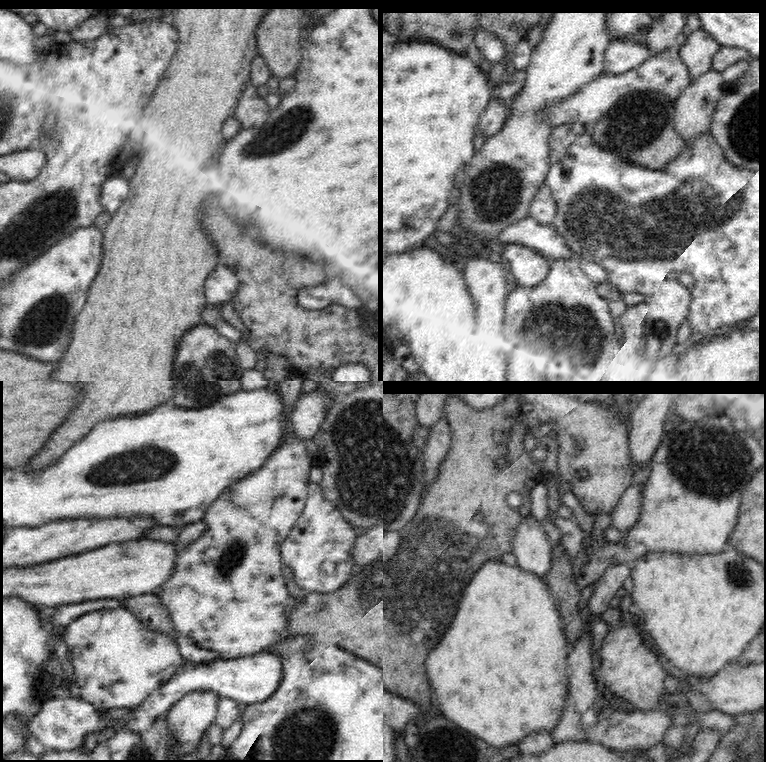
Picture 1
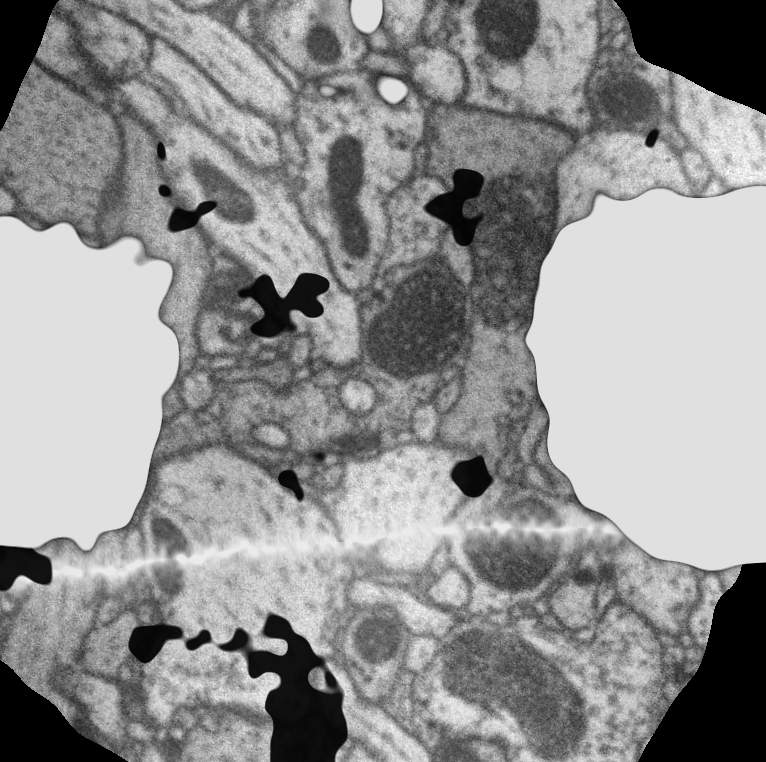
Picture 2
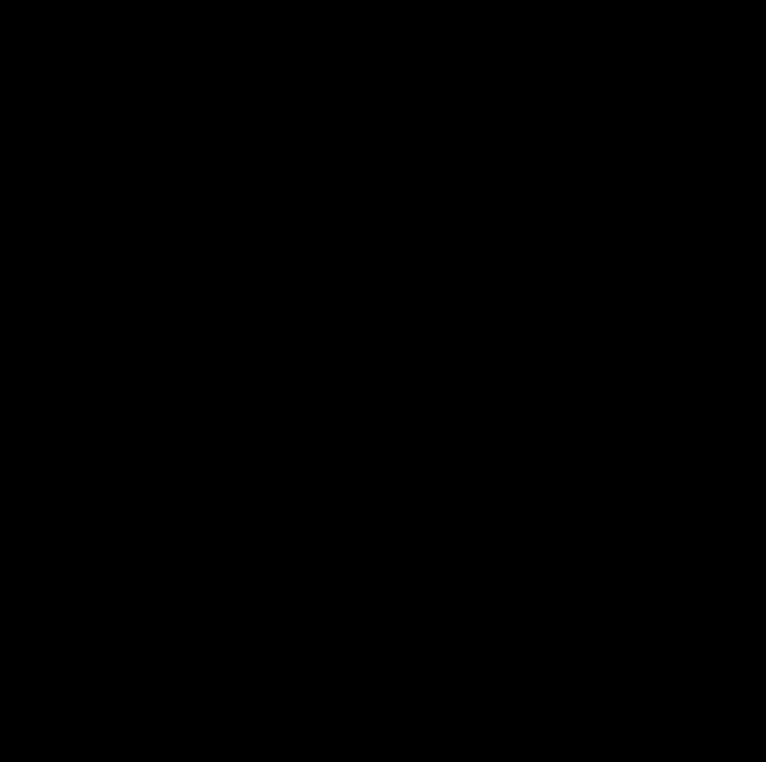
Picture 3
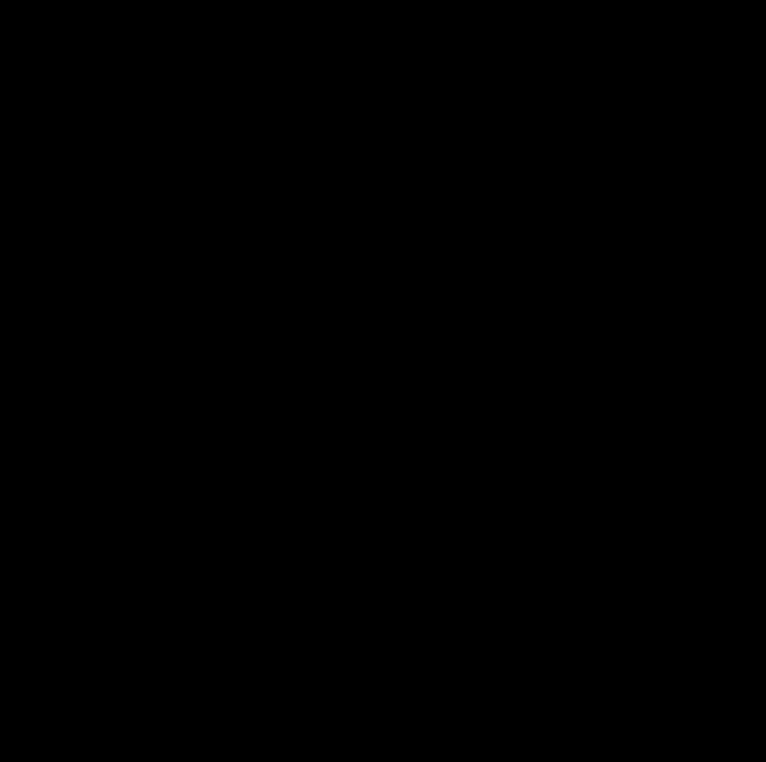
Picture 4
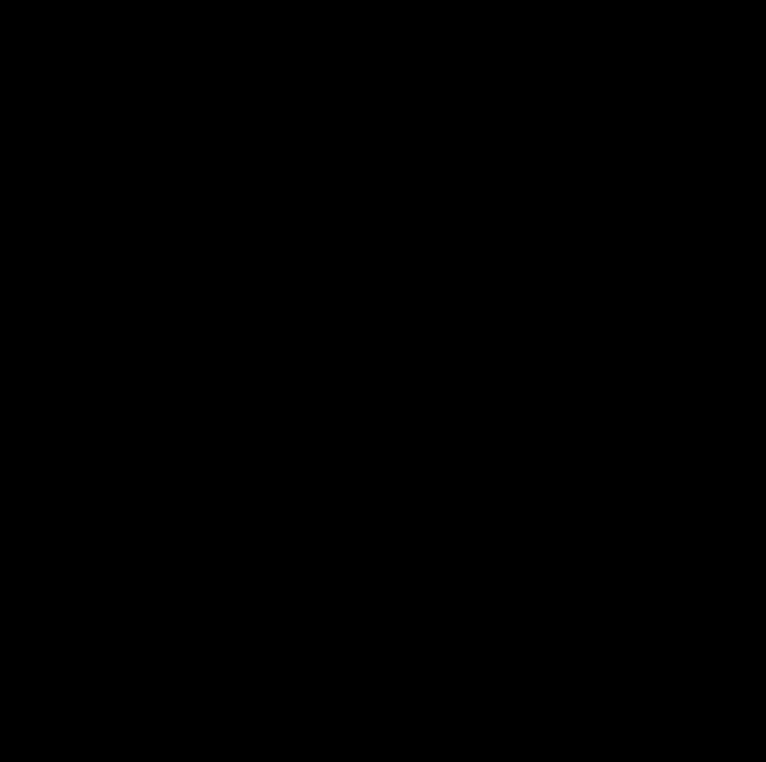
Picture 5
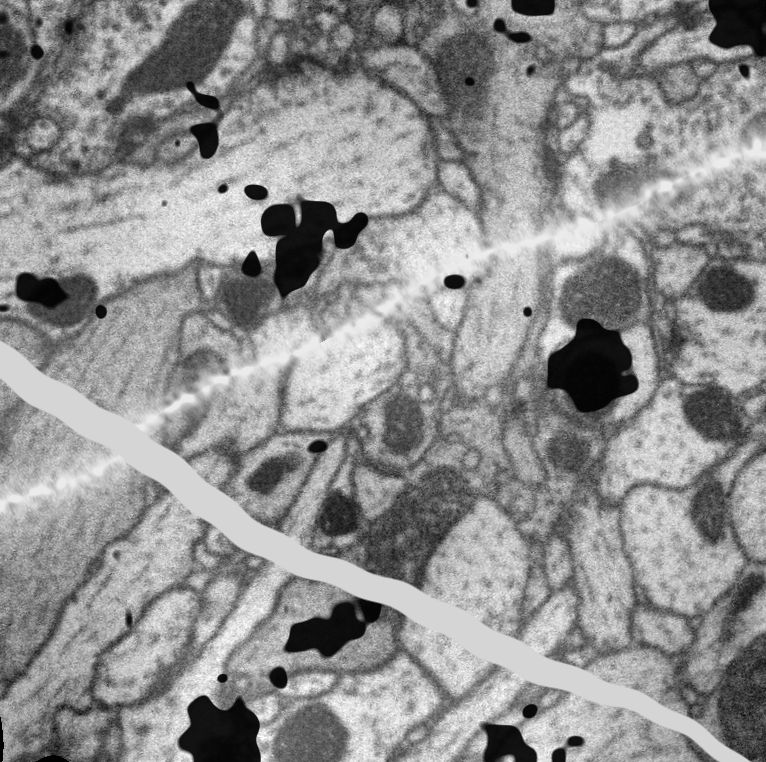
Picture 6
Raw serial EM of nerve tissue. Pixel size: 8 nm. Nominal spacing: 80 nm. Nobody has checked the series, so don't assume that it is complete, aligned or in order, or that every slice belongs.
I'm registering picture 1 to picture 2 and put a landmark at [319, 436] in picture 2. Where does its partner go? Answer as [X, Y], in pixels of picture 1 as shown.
[347, 320]

